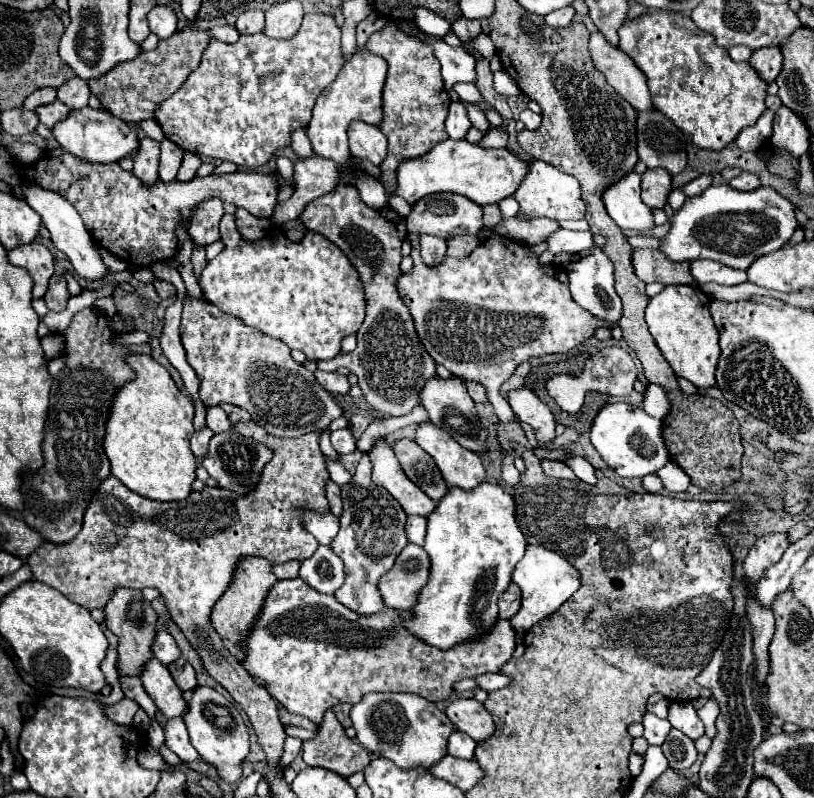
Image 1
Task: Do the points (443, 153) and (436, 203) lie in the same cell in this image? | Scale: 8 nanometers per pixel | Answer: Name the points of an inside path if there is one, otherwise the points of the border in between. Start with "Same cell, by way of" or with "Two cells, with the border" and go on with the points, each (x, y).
Two cells, with the border (413, 205), (416, 205), (420, 198), (427, 197), (428, 194), (456, 193), (469, 198), (472, 202), (482, 207)

